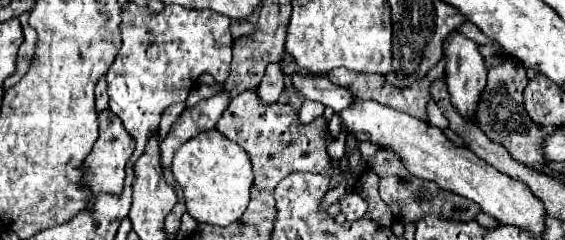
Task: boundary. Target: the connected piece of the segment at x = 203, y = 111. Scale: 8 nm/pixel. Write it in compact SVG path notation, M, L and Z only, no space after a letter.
M219 91L215 97L199 101L193 107L187 107L181 117L177 119L177 123L171 127L167 139L163 139L161 143L161 163L163 167L171 165L173 153L177 151L177 147L181 147L185 141L193 139L197 133L201 131L209 131L217 125L219 117L223 115L223 111L229 105L229 95L225 91Z

